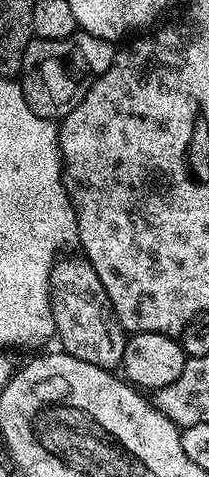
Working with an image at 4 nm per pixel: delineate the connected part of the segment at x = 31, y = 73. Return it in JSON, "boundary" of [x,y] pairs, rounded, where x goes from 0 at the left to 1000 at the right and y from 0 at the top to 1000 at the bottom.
{"boundary":[[[388,65],[325,82],[148,84],[105,124],[96,155],[96,176],[134,224],[153,224],[182,245],[321,245],[392,214],[392,203],[450,180],[459,166],[478,166],[478,157],[536,140],[550,109],[531,88]]]}

